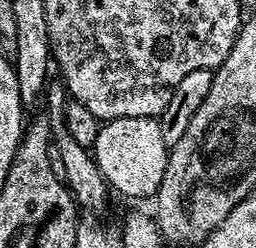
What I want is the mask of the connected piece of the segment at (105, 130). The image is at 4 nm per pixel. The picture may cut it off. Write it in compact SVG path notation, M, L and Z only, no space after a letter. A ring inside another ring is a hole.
M153 116L116 118L107 120L94 136L92 155L107 185L122 196L157 197L164 178L168 146L160 134L160 126Z

